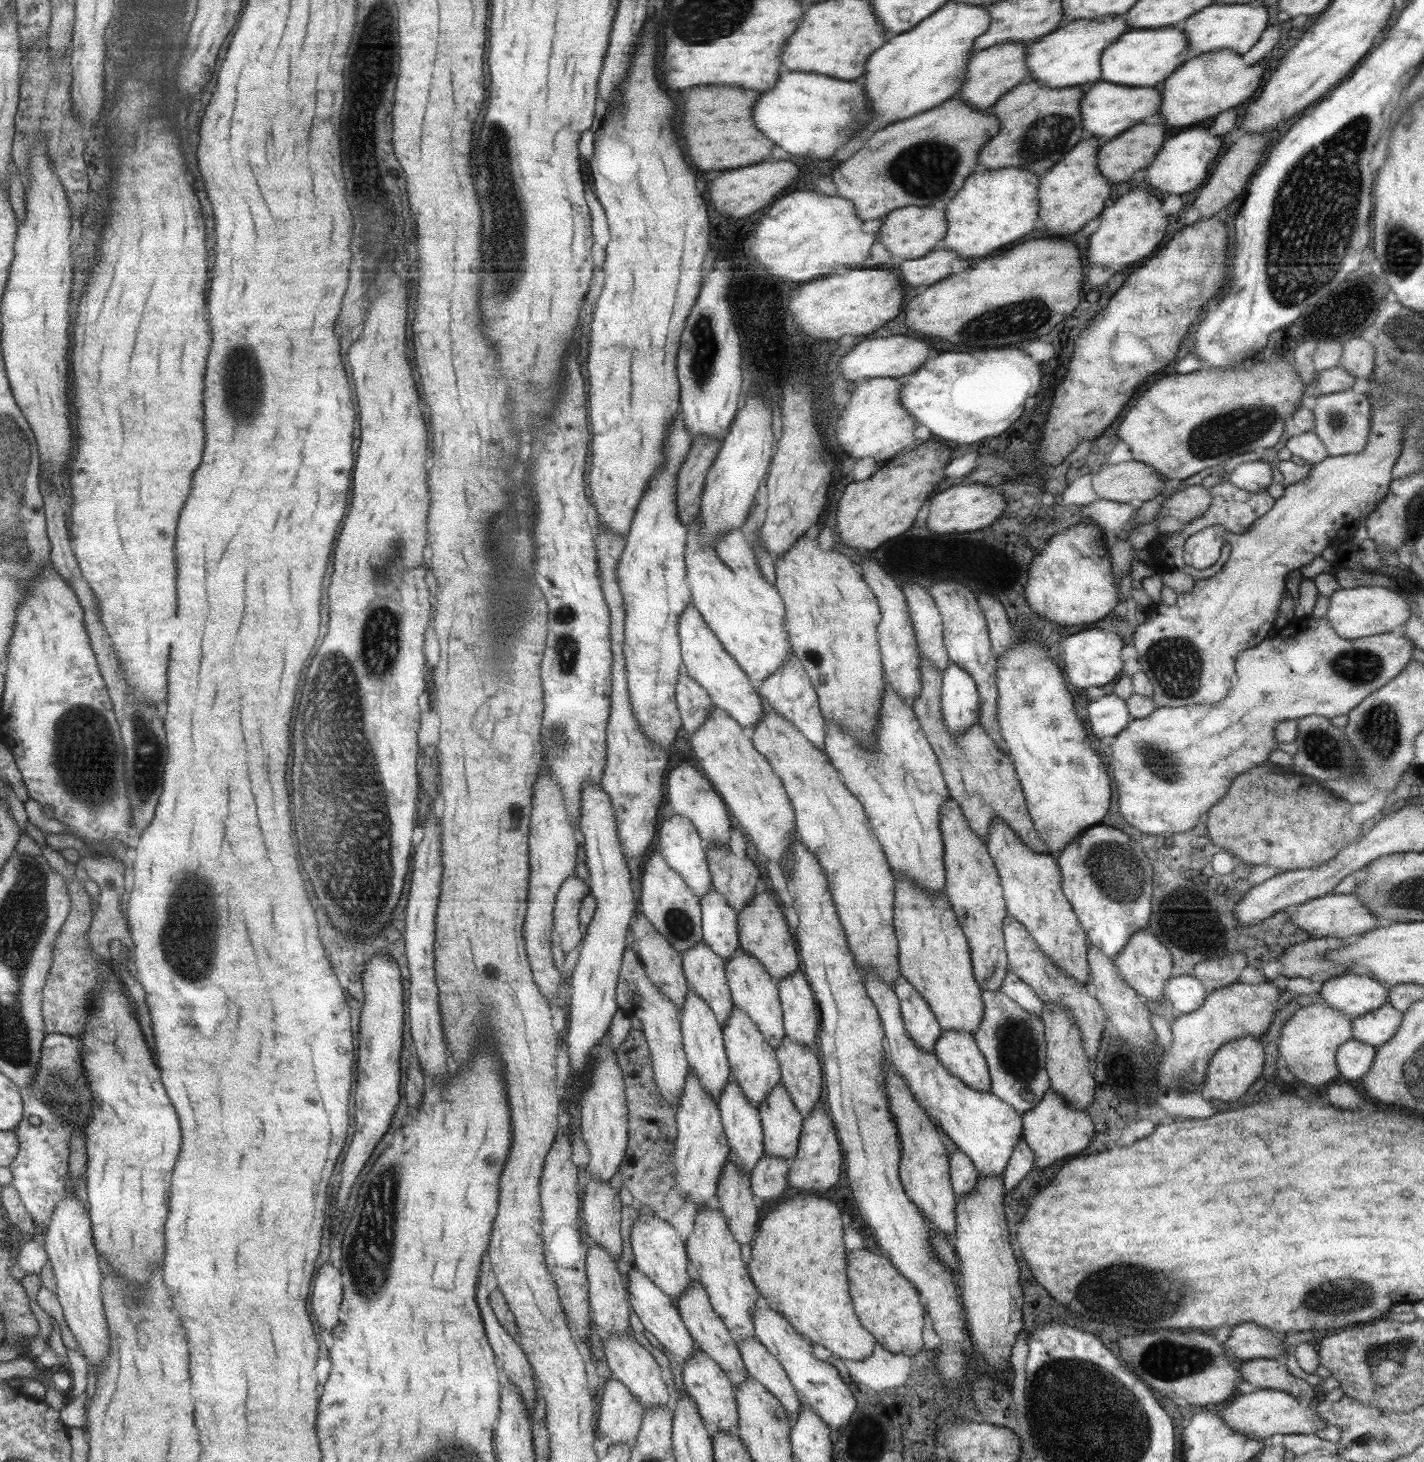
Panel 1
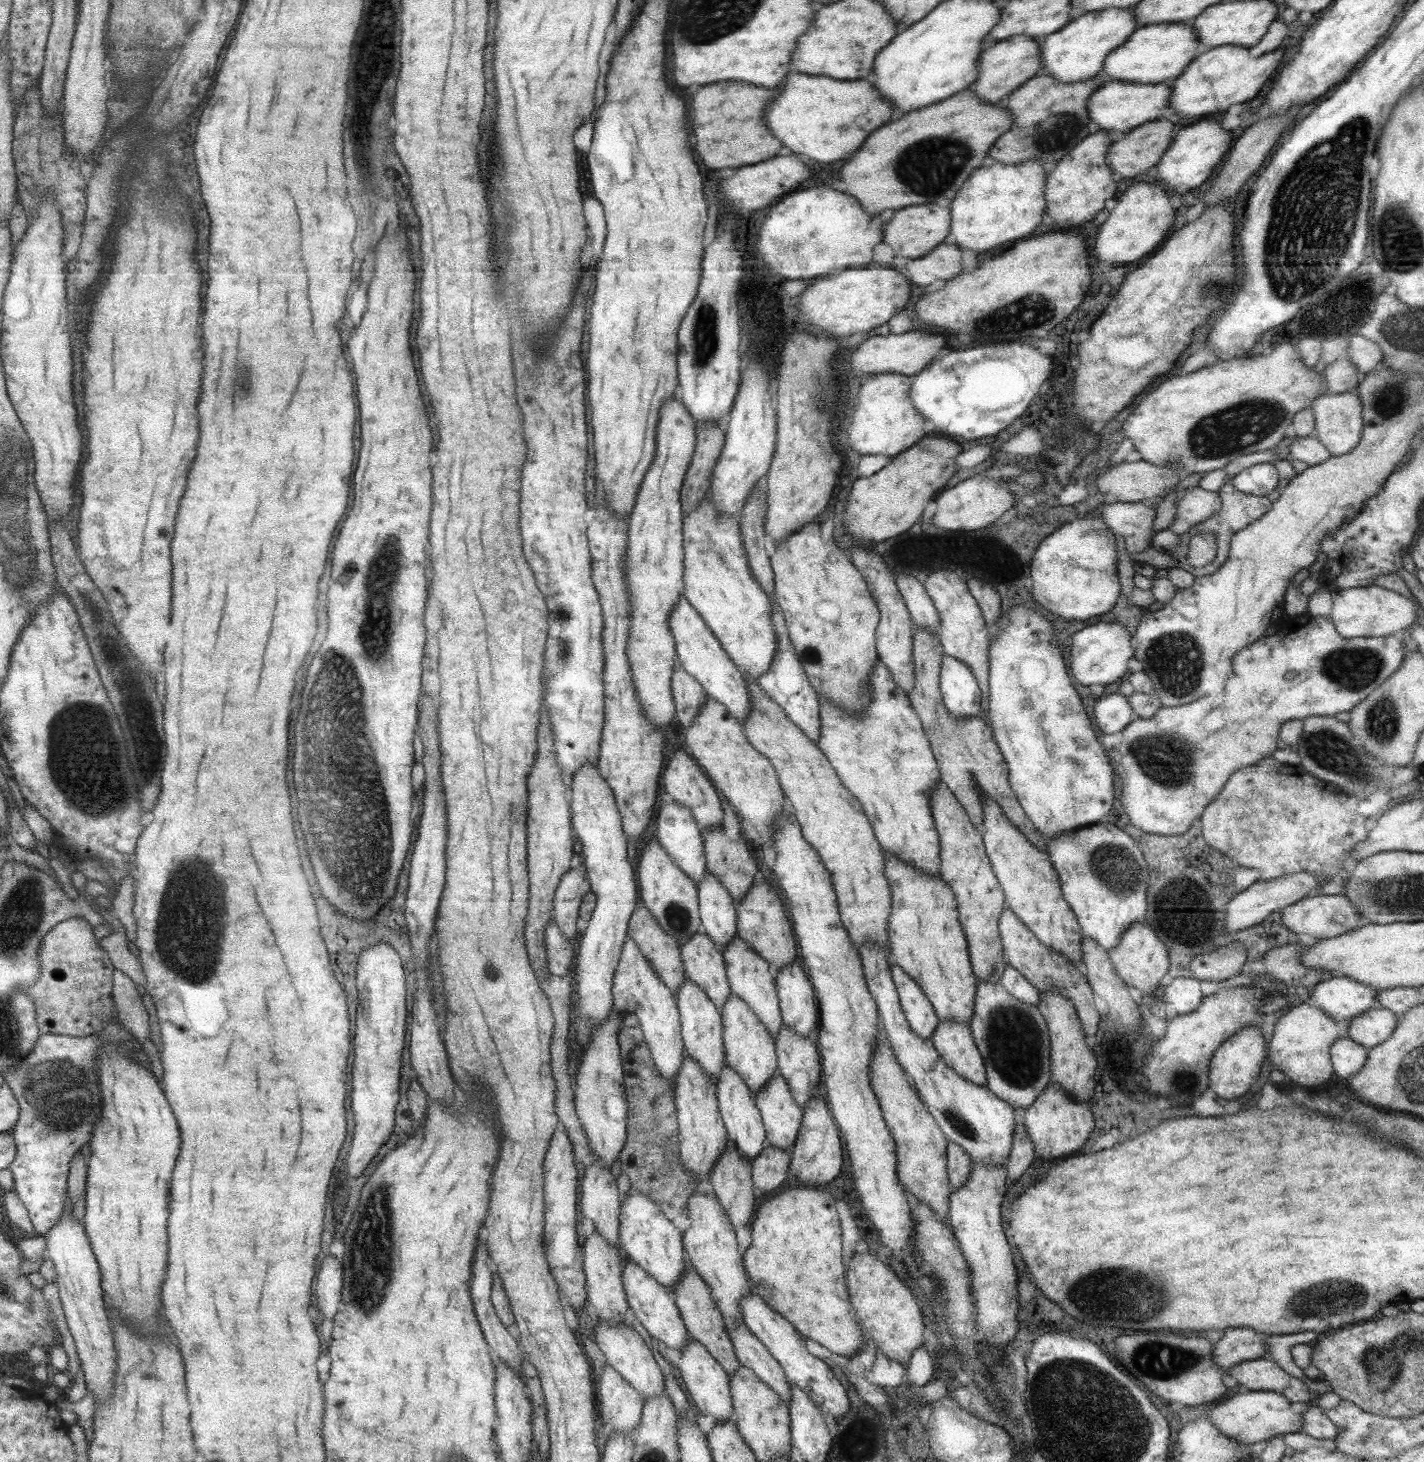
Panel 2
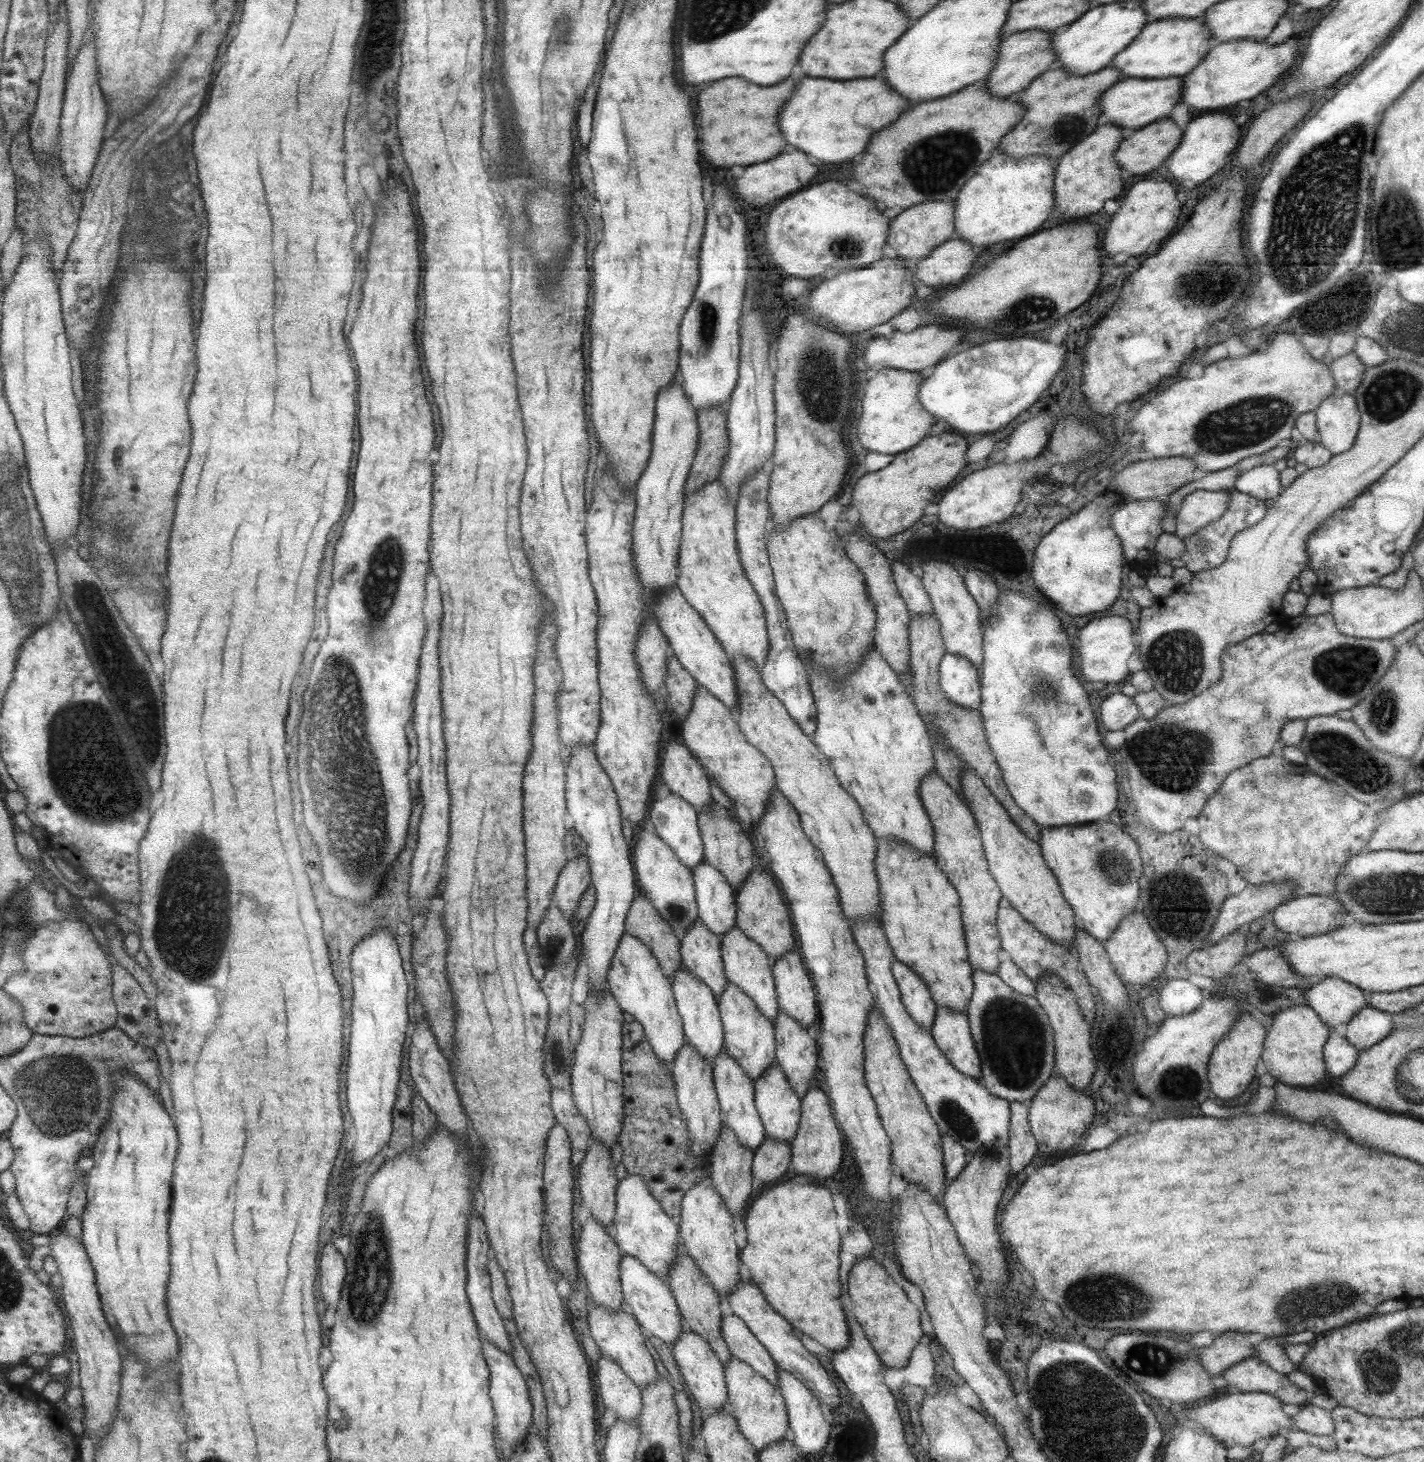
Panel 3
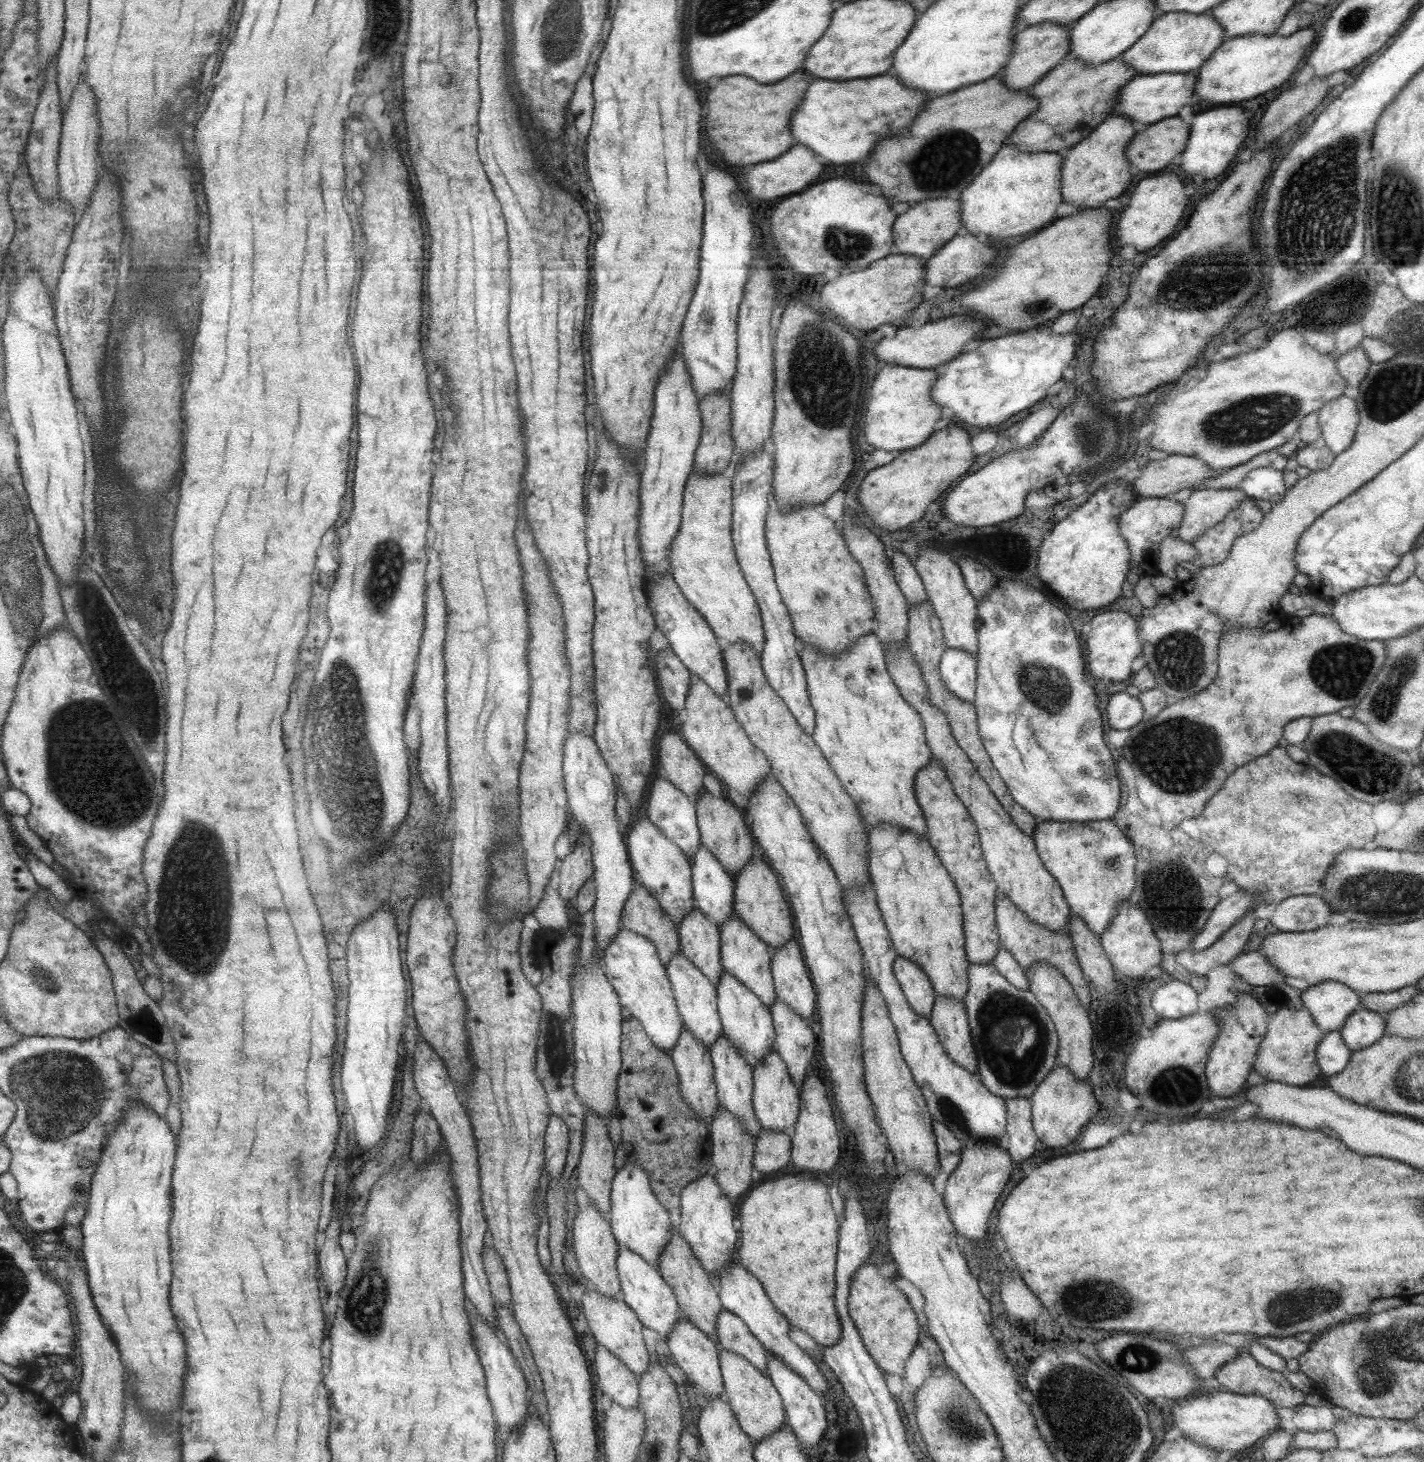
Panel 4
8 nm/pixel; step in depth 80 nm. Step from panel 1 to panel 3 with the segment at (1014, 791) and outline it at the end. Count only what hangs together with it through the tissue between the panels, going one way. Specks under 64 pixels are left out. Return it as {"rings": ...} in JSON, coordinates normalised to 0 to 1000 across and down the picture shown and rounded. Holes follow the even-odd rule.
{"rings":[[[655,419],[652,421],[639,421],[637,430],[639,446],[638,453],[640,458],[640,469],[637,471],[637,473],[641,478],[645,488],[650,495],[650,499],[654,508],[656,527],[659,529],[659,531],[664,536],[671,540],[671,543],[676,548],[675,536],[673,536],[674,527],[678,523],[680,523],[686,529],[690,536],[692,536],[692,539],[700,547],[700,549],[703,550],[704,553],[706,553],[706,557],[717,567],[717,569],[719,569],[723,575],[729,577],[730,565],[711,549],[704,536],[704,531],[703,531],[703,527],[697,518],[697,515],[695,513],[695,510],[692,508],[688,487],[671,482],[661,472],[659,466],[659,454],[664,445],[662,440],[660,427],[657,421]]]}

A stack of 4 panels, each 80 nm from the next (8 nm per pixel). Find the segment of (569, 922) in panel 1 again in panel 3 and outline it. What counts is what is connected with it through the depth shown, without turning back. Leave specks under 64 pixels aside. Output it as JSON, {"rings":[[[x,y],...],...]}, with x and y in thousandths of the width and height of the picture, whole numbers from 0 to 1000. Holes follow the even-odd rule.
{"rings":[[[407,581],[402,588],[397,589],[391,598],[388,612],[397,631],[402,628],[408,611],[414,605],[412,585]]]}

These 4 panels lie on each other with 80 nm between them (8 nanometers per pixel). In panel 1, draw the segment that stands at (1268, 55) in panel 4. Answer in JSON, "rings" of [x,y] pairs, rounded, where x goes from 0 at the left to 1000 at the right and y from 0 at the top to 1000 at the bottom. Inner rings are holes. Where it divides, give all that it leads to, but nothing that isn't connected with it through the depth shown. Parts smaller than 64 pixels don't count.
{"rings":[[[864,34],[835,38],[833,42],[814,58],[816,62],[813,78],[817,79],[817,85],[824,88],[845,83],[859,75],[877,68],[884,60],[886,52],[889,48],[890,44],[887,41],[876,44],[871,38]]]}

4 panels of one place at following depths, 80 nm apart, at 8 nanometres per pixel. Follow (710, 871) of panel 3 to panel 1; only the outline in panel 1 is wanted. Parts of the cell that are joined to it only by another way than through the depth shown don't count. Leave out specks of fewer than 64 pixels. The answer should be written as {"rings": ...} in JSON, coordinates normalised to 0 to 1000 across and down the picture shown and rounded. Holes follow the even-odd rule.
{"rings":[[[501,606],[490,615],[492,623],[493,644],[508,657],[519,648],[517,622],[515,622]]]}

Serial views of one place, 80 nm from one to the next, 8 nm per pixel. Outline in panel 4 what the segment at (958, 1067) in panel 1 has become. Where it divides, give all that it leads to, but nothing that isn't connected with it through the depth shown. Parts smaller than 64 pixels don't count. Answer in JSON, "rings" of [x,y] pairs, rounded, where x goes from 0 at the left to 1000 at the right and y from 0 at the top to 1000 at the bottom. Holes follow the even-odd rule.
{"rings":[[[657,681],[652,697],[666,724],[685,735],[686,720],[683,717],[677,687],[669,682]]]}

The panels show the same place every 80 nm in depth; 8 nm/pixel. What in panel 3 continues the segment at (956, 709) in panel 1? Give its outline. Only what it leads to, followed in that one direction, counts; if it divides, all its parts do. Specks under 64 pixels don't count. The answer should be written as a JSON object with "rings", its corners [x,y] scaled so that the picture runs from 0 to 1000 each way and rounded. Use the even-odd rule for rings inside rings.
{"rings":[[[664,446],[659,454],[659,466],[661,472],[668,480],[676,484],[687,486],[687,460],[677,449]]]}

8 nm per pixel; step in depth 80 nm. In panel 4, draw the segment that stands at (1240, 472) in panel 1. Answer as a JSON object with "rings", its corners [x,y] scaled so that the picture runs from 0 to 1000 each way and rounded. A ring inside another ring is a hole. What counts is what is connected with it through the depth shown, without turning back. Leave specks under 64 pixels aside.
{"rings":[[[891,319],[878,321],[873,326],[871,334],[876,340],[890,342],[893,345],[900,342],[903,336],[900,322]]]}

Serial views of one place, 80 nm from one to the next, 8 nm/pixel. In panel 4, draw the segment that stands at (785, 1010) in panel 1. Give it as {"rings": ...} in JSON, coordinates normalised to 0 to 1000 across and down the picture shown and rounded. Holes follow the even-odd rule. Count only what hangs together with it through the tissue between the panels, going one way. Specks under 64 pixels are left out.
{"rings":[[[559,640],[541,650],[541,666],[545,683],[569,699],[572,694],[572,677]]]}

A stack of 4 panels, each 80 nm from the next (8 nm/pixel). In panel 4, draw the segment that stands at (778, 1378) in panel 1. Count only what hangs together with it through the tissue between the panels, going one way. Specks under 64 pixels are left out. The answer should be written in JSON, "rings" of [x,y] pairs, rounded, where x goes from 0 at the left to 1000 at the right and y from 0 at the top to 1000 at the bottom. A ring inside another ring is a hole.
{"rings":[[[506,896],[503,903],[502,913],[506,922],[521,927],[538,941],[537,935],[540,925],[526,911],[521,903],[511,896]]]}

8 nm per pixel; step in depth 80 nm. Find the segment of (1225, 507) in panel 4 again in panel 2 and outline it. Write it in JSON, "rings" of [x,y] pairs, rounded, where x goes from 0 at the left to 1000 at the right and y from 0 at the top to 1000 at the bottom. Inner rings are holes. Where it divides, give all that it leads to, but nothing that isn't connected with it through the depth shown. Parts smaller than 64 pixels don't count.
{"rings":[[[836,333],[826,341],[826,352],[820,362],[824,365],[832,366],[835,362],[845,357],[857,347],[857,341],[854,337],[848,337],[842,333]]]}

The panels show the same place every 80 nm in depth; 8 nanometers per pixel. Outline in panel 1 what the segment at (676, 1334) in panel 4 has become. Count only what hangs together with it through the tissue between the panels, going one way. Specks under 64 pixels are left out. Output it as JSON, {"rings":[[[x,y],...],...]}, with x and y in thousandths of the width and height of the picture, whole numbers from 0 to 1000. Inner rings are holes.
{"rings":[[[488,923],[479,932],[479,945],[482,953],[499,979],[511,979],[518,973],[515,949],[505,934],[494,924]]]}

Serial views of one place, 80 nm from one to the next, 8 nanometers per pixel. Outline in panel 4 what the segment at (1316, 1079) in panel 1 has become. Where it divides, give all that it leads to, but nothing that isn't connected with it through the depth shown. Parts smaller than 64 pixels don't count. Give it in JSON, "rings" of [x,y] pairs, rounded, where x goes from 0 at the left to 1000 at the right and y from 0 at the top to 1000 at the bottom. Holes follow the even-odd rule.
{"rings":[[[900,689],[890,695],[889,705],[883,716],[880,726],[880,733],[887,736],[888,739],[897,739],[915,744],[926,736],[926,730],[923,722],[924,715],[929,706],[922,699],[919,692]]]}

